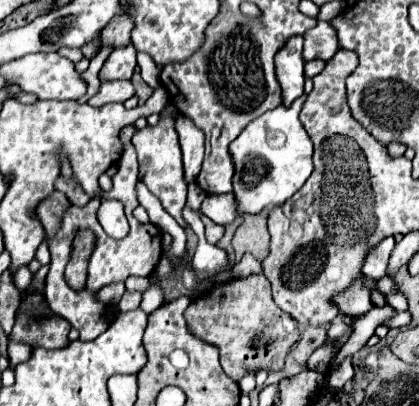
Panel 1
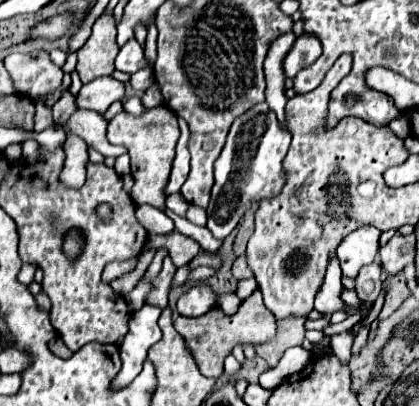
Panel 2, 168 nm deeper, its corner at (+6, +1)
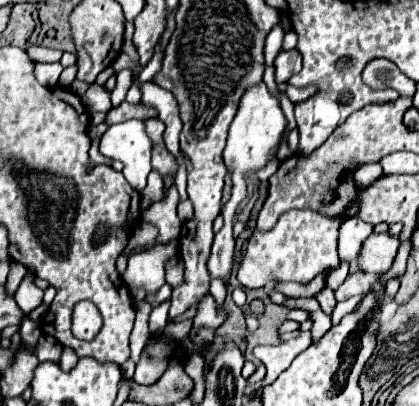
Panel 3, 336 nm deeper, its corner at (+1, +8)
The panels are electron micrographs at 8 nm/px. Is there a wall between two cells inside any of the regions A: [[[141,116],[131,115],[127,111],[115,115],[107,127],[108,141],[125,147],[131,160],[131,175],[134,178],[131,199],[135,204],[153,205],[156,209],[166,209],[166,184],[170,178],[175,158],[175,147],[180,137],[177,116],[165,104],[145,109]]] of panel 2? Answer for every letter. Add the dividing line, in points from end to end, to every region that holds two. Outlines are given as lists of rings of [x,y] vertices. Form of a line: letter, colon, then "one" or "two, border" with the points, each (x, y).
A: one

